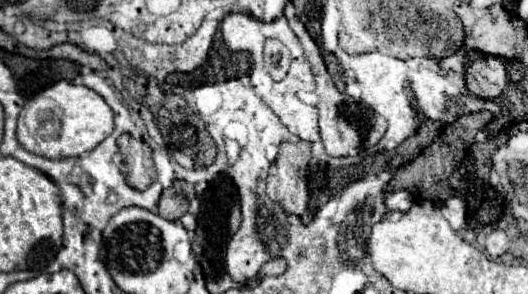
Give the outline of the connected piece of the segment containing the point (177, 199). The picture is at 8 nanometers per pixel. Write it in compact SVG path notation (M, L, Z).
M170 186L162 192L162 198L158 202L160 216L166 220L178 220L182 214L188 212L188 200L180 186Z

